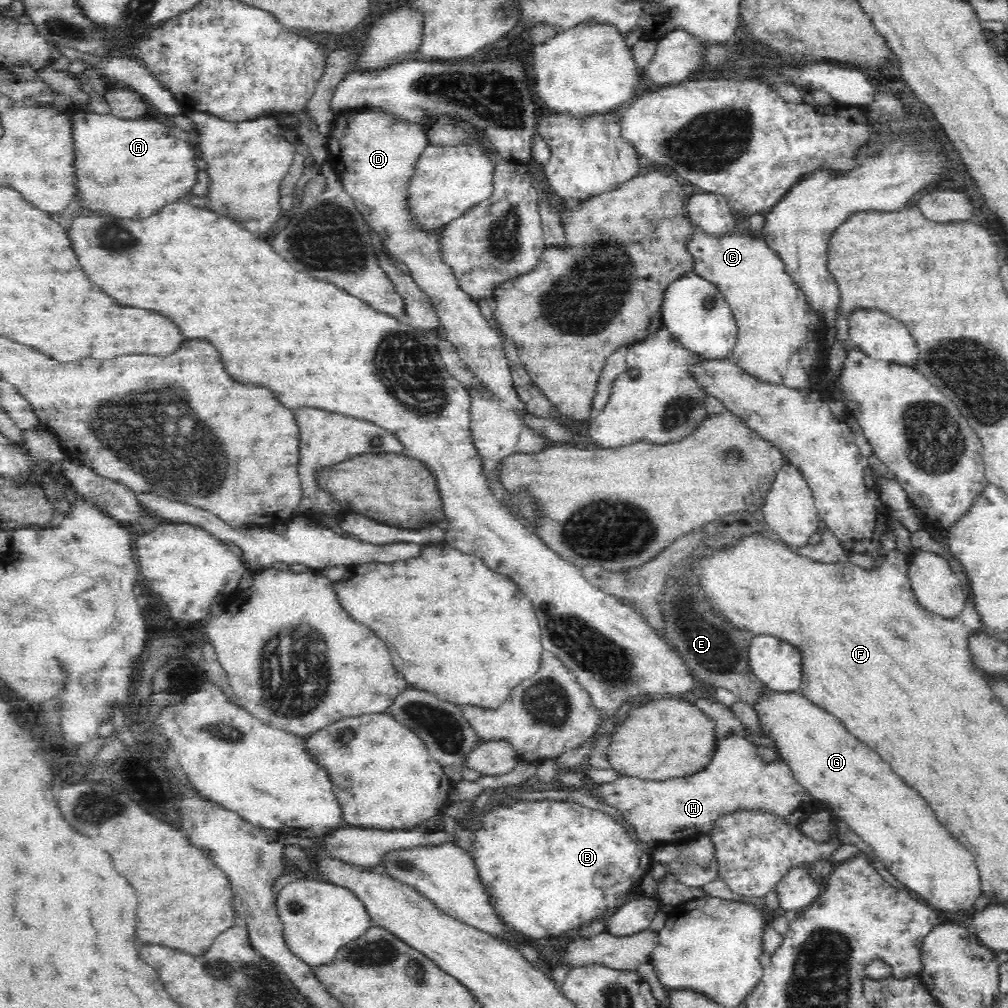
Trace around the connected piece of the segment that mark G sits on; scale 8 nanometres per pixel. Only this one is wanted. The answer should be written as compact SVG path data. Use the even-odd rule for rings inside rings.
M769 690L768 696L761 697L756 710L762 720L764 732L775 740L784 762L789 764L793 775L805 790L813 798L818 798L818 801L828 802L834 817L842 818L850 829L862 838L863 846L874 850L876 858L883 862L886 870L893 874L900 884L904 884L918 899L937 911L971 912L982 894L980 876L972 854L960 842L952 840L952 834L936 820L932 808L924 804L924 798L916 790L908 788L874 750L870 750L848 732L839 718L812 704L800 692L785 694Z

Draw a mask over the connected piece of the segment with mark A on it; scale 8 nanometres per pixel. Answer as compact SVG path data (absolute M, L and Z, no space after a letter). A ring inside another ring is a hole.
M91 110L76 112L71 117L73 120L73 146L75 146L75 161L73 162L76 172L75 198L79 199L84 209L90 208L90 211L98 210L100 214L110 214L110 216L118 216L118 218L148 218L148 216L152 216L156 210L163 208L166 204L173 204L179 200L188 200L188 198L192 196L192 189L196 184L199 171L196 167L196 160L199 158L198 150L196 145L190 141L176 138L176 136L172 134L172 131L170 131L172 125L166 125L163 121L155 120L149 116L126 120L115 117L110 113L96 114Z

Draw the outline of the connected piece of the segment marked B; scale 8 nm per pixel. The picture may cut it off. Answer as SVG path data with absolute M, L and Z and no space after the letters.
M544 797L541 801L521 800L512 805L498 805L494 810L483 814L480 818L479 825L475 827L476 838L473 844L473 851L470 853L475 860L477 874L481 879L481 884L489 896L489 902L495 909L495 912L503 918L503 922L508 924L512 930L530 936L530 938L544 938L544 936L555 936L562 932L568 932L577 926L584 926L596 920L598 916L604 914L612 907L616 907L618 896L624 891L632 890L643 880L644 869L647 863L646 854L648 848L640 840L631 837L632 832L628 829L627 824L619 824L612 816L605 811L595 810L582 806L576 802L549 800Z

